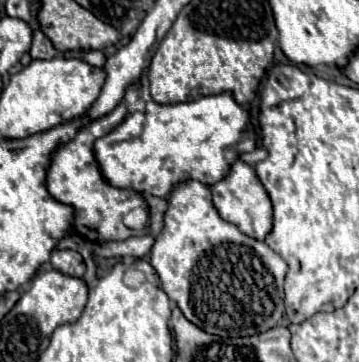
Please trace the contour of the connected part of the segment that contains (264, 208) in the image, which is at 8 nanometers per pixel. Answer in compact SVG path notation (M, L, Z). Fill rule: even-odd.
M234 160L230 164L230 172L216 184L210 186L212 192L212 202L214 208L218 210L218 214L226 220L236 224L244 234L256 238L256 240L264 240L264 236L272 230L272 204L270 198L264 190L264 186L260 184L258 176L254 174L254 168L248 166L242 160Z

